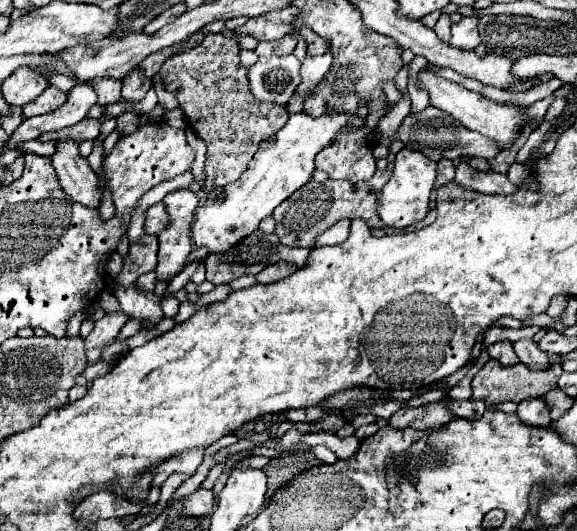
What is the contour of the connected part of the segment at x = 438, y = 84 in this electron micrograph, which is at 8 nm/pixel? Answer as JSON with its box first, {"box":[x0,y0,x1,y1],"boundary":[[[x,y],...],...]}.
{"box":[417,71,555,151],"boundary":[[[419,71],[419,83],[417,83],[421,89],[427,89],[429,95],[431,95],[431,105],[453,115],[463,127],[471,129],[471,131],[479,131],[481,135],[493,139],[499,147],[499,151],[507,151],[513,147],[515,143],[515,135],[523,131],[523,127],[527,123],[533,123],[535,127],[539,127],[543,123],[543,115],[547,111],[547,107],[551,105],[551,101],[555,99],[553,95],[549,95],[547,99],[543,101],[537,101],[533,105],[529,105],[525,111],[517,109],[517,107],[507,107],[507,105],[499,105],[499,103],[493,103],[491,99],[483,97],[481,93],[473,93],[457,83],[451,83],[443,77],[439,77],[437,73],[431,73],[431,71]]]}

